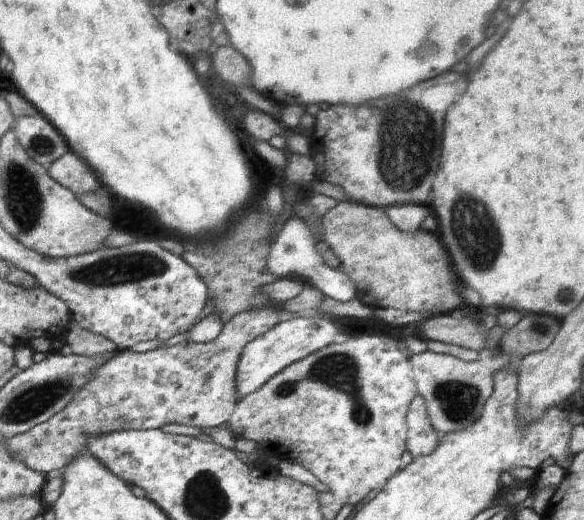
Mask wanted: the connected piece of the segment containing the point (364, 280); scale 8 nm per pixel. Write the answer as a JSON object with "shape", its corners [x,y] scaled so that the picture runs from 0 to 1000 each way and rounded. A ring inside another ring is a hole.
{"shape":[[[603,383],[579,388],[574,398],[550,417],[555,442],[551,463],[577,490],[591,527],[610,546],[611,573],[628,588],[642,592],[673,590],[685,598],[716,598],[716,602],[767,604],[798,585],[781,540],[781,525],[771,510],[764,487],[764,513],[760,513],[760,475],[747,460],[747,452],[716,438],[697,446],[682,440],[661,413],[654,398],[625,396]]]}

